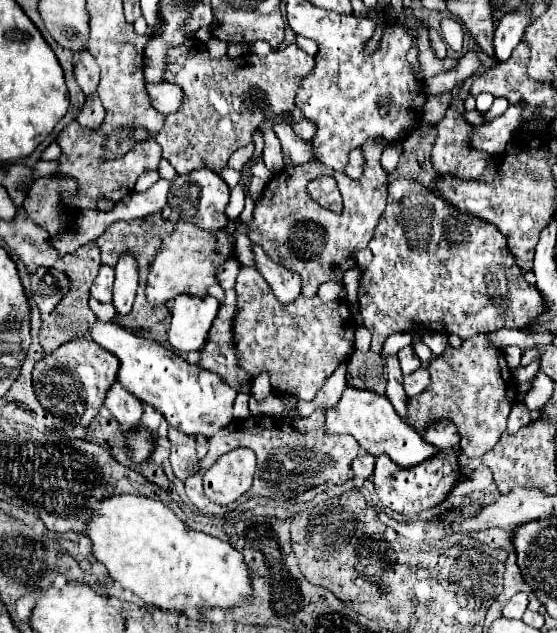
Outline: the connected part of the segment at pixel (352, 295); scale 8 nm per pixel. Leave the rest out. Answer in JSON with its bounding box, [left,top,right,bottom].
[344,267,362,315]

